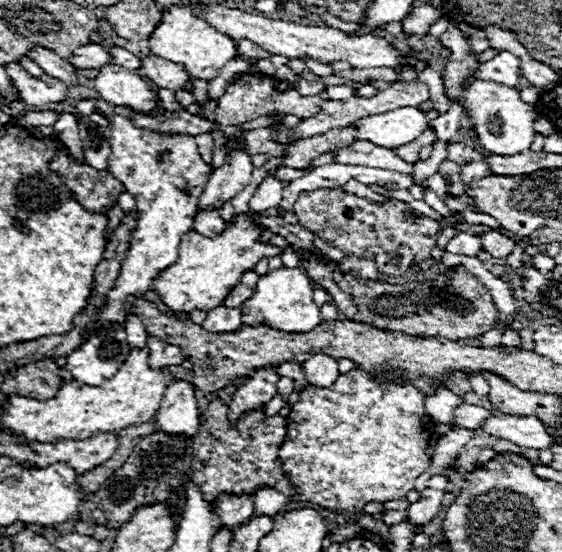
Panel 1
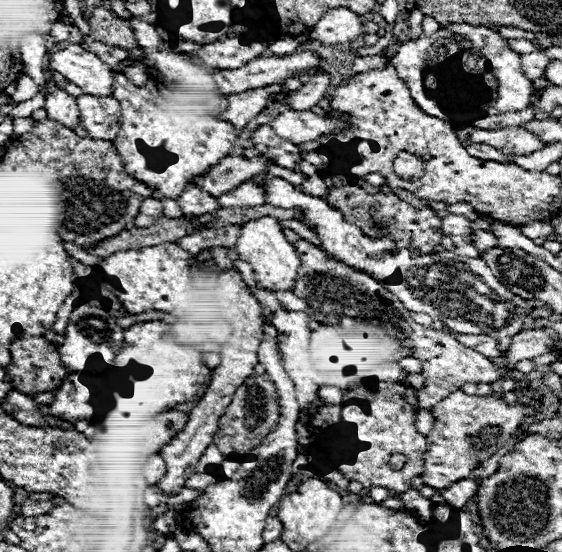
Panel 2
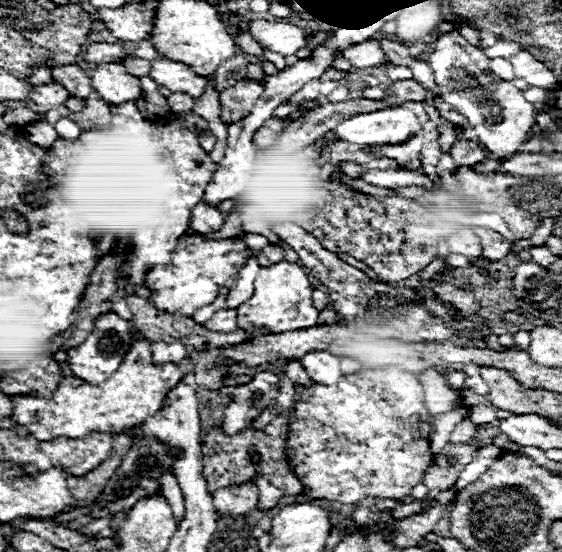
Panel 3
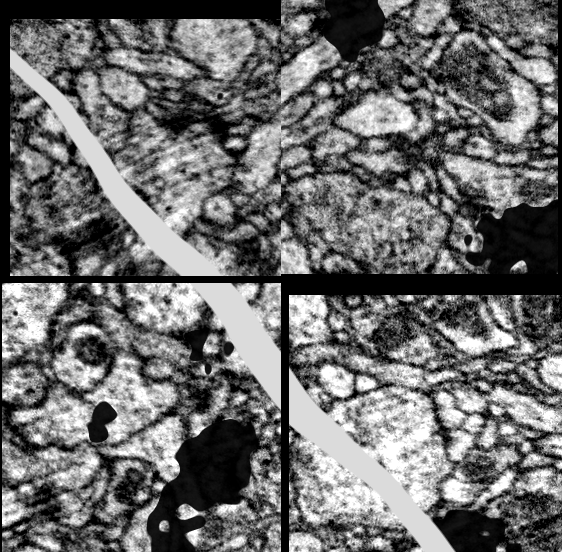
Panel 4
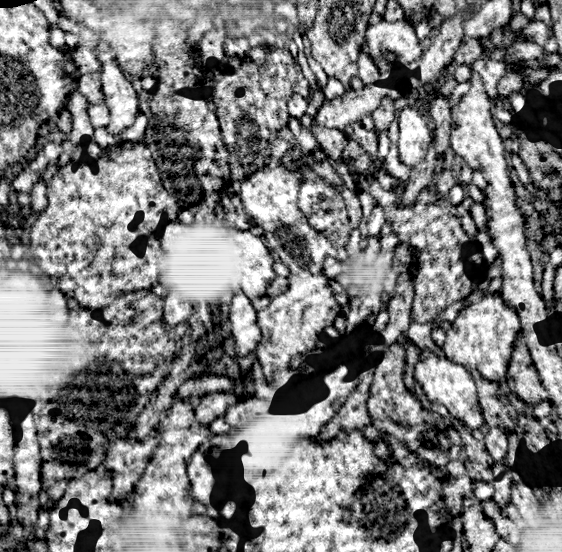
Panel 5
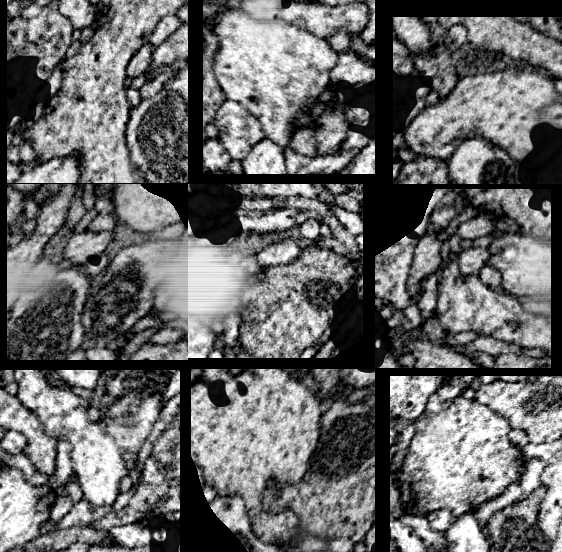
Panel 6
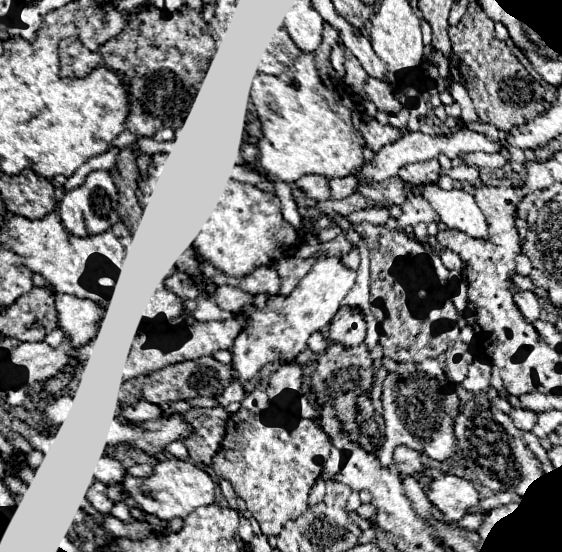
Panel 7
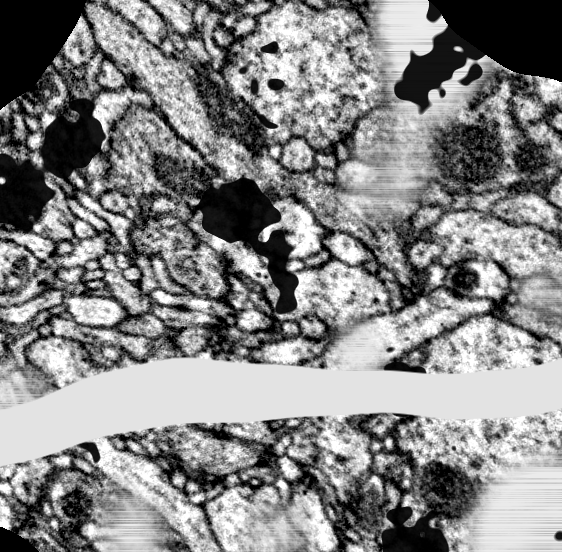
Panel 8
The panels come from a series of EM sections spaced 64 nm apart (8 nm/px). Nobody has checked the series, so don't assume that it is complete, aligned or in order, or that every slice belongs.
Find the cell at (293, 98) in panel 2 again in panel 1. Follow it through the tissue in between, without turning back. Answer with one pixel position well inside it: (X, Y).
(257, 141)

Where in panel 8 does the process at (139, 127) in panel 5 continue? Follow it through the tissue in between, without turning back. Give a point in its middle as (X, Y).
(196, 47)

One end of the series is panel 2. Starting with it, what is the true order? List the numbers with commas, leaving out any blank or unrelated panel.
2, 6, 7, 4, 3, 1, 8, 5

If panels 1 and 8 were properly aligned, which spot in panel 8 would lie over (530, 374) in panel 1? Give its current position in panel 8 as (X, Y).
(116, 35)

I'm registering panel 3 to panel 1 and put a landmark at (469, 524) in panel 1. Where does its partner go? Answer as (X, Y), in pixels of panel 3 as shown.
(469, 524)

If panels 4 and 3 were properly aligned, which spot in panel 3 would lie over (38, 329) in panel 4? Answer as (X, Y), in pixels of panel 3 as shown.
(57, 317)

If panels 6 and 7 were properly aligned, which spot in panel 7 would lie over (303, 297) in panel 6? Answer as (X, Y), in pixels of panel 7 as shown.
(496, 81)

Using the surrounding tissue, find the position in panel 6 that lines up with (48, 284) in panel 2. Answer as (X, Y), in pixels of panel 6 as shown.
(285, 404)

